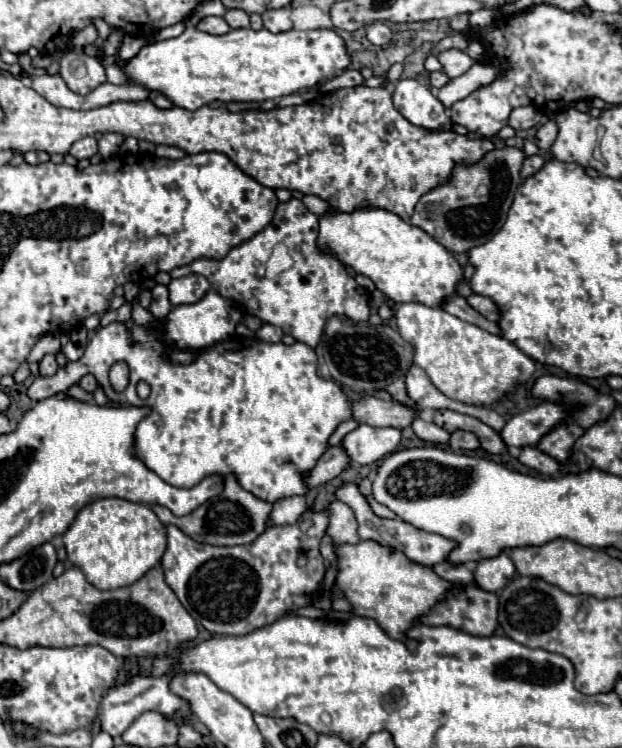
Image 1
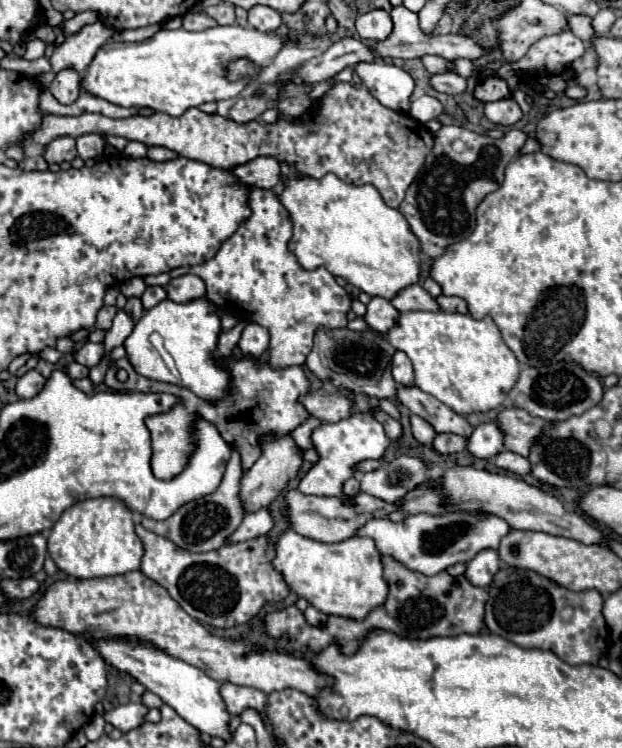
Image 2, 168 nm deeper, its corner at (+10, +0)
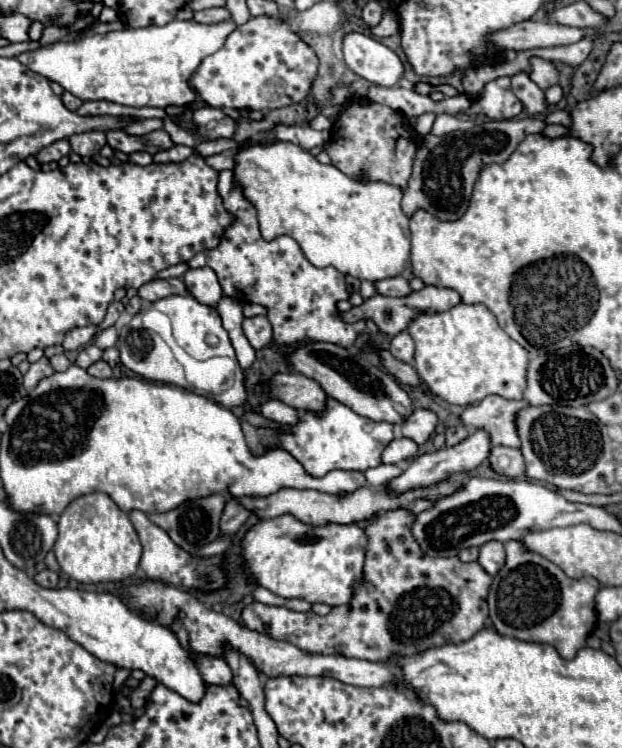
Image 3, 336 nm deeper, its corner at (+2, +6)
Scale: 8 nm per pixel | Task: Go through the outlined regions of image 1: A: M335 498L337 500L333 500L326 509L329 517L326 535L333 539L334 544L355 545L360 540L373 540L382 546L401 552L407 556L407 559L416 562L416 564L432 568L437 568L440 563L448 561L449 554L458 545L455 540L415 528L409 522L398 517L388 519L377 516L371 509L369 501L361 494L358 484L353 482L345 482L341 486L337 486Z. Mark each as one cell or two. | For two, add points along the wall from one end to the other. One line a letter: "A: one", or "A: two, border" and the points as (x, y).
A: two, border (337, 500), (339, 499), (345, 503), (353, 513), (357, 522), (357, 534), (360, 539)

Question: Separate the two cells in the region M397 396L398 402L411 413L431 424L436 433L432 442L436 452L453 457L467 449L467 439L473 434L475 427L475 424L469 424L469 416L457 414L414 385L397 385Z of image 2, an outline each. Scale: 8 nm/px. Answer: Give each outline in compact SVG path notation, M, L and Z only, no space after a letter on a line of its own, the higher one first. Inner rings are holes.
M397 385L397 396L411 413L429 422L436 434L453 433L469 439L474 432L475 424L469 424L469 416L457 414L417 386Z
M453 433L436 434L432 447L441 455L453 457L456 453L467 449L467 439Z

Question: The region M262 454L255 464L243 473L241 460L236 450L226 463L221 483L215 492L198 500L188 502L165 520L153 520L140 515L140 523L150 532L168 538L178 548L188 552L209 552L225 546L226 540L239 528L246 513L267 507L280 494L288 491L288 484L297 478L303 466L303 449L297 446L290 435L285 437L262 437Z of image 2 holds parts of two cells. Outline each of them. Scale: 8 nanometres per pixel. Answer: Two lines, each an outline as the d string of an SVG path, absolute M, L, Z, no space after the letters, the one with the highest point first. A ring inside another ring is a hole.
M270 435L262 437L261 445L261 456L247 472L244 472L240 480L240 496L245 506L245 513L256 512L260 508L267 507L277 500L280 494L286 493L289 482L298 477L298 472L303 466L303 449L297 446L290 435L278 438Z
M232 449L231 457L226 463L221 483L215 492L198 500L188 502L177 509L173 516L165 520L153 520L140 515L140 523L150 532L168 538L178 548L188 552L209 552L225 546L226 540L239 528L245 518L245 506L240 496L240 480L243 477L241 460L236 450Z

